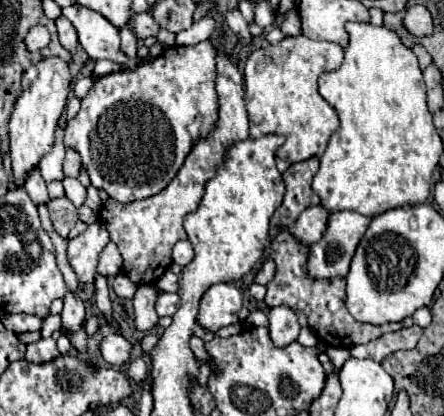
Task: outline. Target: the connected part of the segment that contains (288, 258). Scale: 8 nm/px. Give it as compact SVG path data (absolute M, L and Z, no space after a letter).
M287 229L281 231L271 241L271 257L277 263L277 273L275 273L273 281L267 283L265 303L269 307L289 305L291 309L303 309L309 317L309 327L313 329L313 333L319 337L321 343L351 349L357 343L367 343L367 341L377 339L383 333L403 329L399 322L371 325L355 321L353 315L345 307L345 279L335 277L335 279L329 279L329 281L315 281L315 279L307 277L307 271L305 271L307 247L303 247L299 241L295 241L295 237Z

